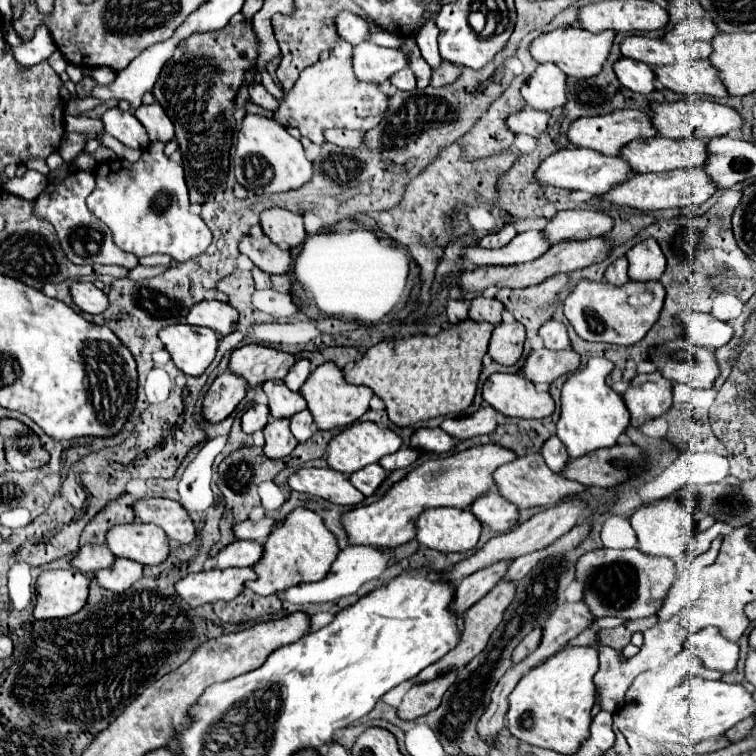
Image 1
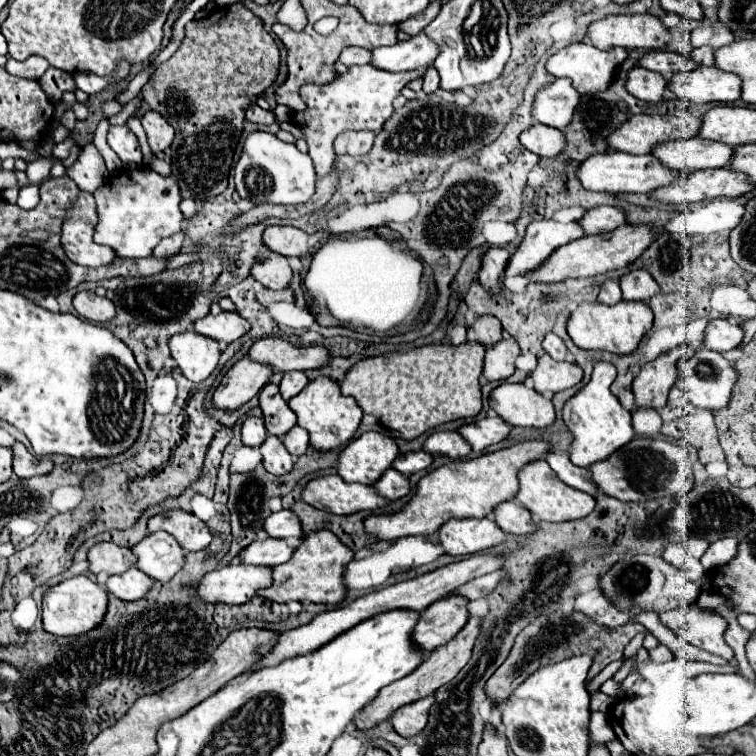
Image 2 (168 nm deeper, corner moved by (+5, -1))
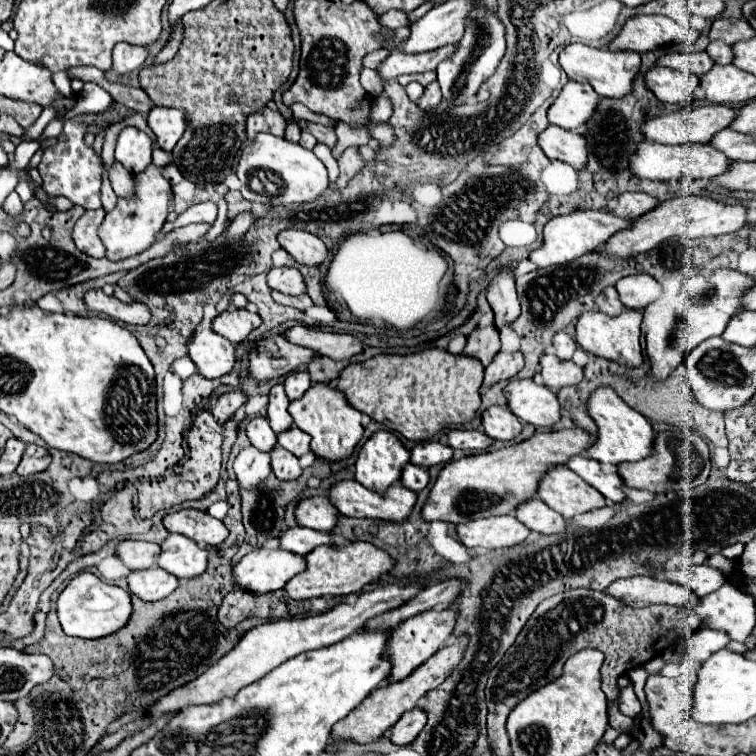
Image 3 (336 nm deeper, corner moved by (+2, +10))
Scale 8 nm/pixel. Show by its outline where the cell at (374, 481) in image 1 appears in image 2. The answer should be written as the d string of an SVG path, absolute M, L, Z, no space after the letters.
M387 469L381 477L379 477L379 483L373 483L371 485L379 495L383 495L385 499L399 499L403 495L409 493L409 483L407 483L407 477L401 475L399 471L395 469Z

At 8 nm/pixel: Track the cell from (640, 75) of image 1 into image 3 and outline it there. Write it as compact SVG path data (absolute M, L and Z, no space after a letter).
M656 66L646 74L646 84L658 100L688 106L694 100L700 80L692 74L682 74L672 68Z

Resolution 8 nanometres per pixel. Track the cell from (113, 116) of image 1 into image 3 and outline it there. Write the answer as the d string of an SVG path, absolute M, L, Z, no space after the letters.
M124 128L116 144L116 160L132 174L144 172L152 164L152 140L138 128Z

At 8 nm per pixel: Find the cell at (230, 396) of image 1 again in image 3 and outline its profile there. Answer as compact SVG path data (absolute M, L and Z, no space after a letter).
M268 336L250 352L250 374L256 380L272 380L296 372L314 358L318 358L318 354L310 352L310 348L292 344L284 336Z

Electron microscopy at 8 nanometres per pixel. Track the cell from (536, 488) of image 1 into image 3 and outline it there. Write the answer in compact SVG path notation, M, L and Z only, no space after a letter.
M552 466L540 480L538 496L568 520L608 504L596 488L586 484L568 466Z

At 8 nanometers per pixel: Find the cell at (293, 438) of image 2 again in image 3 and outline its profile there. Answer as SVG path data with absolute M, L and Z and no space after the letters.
M296 426L278 434L278 444L298 458L310 452L310 436L306 432L300 432Z

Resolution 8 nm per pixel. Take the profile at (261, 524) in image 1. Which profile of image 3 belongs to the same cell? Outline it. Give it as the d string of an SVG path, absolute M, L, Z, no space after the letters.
M314 496L306 498L296 508L296 520L300 526L332 532L338 522L338 508L330 502L328 496Z

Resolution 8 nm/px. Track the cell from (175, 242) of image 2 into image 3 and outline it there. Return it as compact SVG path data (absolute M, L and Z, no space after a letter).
M211 201L194 204L194 206L190 206L186 212L178 214L174 220L168 220L168 222L164 224L164 232L170 232L170 230L174 230L174 228L178 228L178 226L186 226L186 224L196 224L196 222L200 222L200 220L216 220L217 215L218 208Z

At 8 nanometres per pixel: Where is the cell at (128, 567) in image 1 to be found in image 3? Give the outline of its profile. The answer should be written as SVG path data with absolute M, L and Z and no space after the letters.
M150 568L150 570L136 570L128 576L128 588L134 596L146 600L146 602L158 602L170 596L180 586L180 580L172 574L168 574L162 568Z

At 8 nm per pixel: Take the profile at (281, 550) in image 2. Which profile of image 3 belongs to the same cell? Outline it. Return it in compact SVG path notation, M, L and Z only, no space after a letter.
M302 526L290 528L290 530L280 534L280 548L296 552L296 554L304 554L304 556L308 552L312 552L316 546L322 546L322 544L336 546L336 542L332 540L330 534L310 530L310 528L302 528Z

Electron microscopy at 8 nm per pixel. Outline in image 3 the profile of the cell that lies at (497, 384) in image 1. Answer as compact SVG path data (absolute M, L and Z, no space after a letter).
M510 380L504 388L508 408L524 422L550 428L560 420L560 404L556 394L534 380Z

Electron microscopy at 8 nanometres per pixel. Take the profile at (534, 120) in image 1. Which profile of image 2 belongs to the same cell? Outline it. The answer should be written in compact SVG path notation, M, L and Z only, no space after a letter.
M533 123L519 135L519 141L539 157L555 157L565 147L563 133L553 127L543 127L543 123Z

